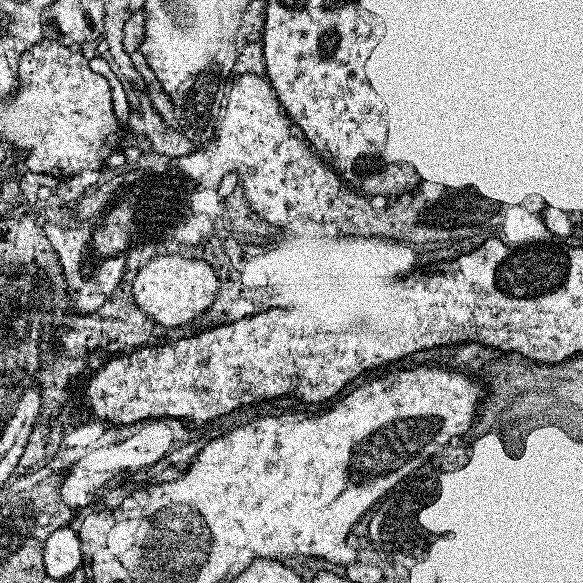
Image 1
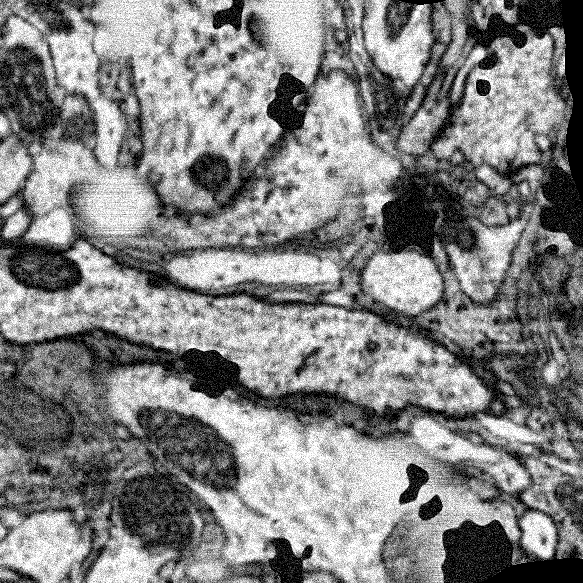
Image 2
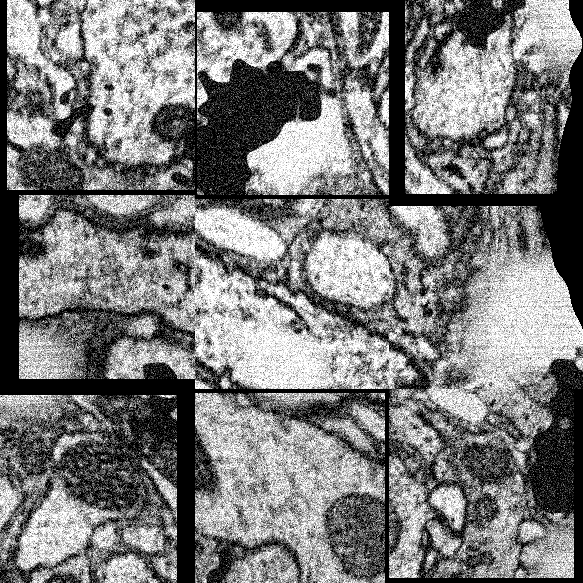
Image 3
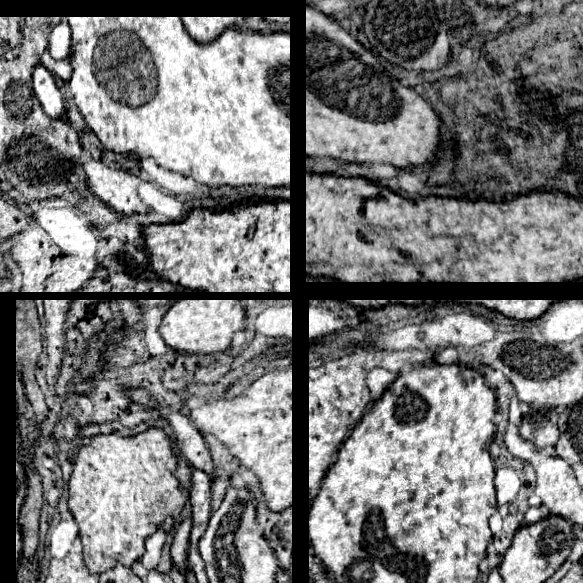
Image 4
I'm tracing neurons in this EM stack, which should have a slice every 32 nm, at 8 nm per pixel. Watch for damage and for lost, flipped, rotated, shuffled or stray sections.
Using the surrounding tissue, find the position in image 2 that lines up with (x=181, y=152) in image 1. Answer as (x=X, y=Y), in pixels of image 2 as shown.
(x=400, y=150)

